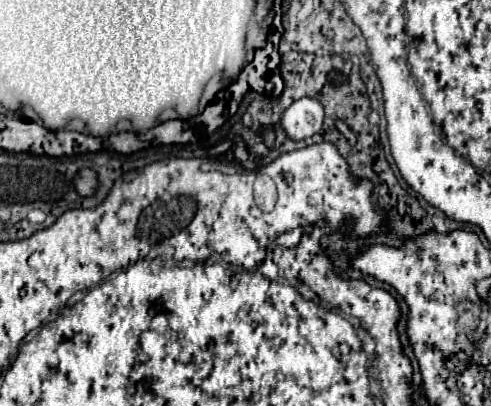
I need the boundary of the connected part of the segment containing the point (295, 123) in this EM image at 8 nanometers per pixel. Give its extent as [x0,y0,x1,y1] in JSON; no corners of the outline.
[280,98,324,140]

